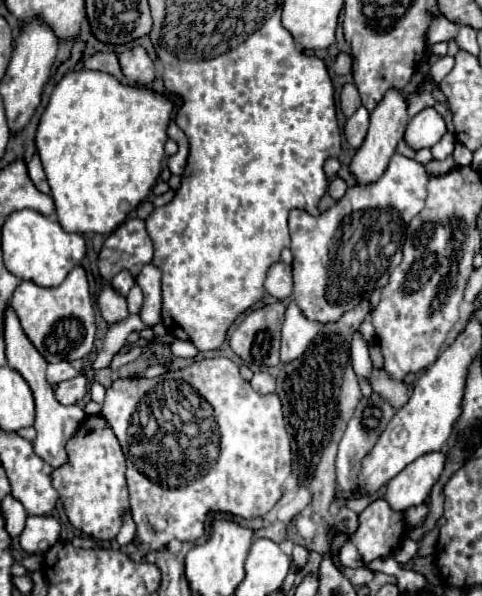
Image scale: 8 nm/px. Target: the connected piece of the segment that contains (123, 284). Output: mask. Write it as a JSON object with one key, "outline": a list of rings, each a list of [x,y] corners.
{"outline":[[[121,271],[121,273],[119,273],[119,275],[115,275],[115,279],[111,281],[113,289],[115,289],[121,297],[127,297],[129,289],[133,287],[133,283],[135,283],[135,279],[131,277],[131,273],[129,273],[129,271]]]}

